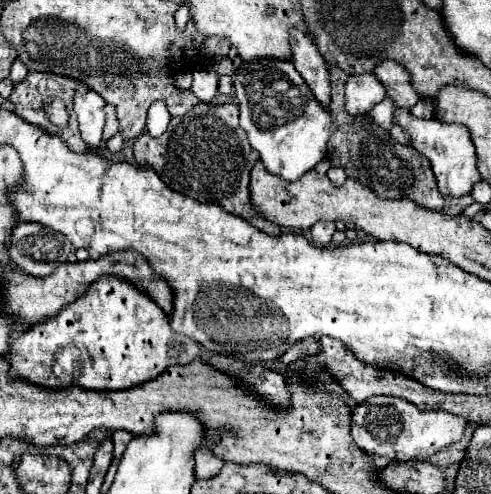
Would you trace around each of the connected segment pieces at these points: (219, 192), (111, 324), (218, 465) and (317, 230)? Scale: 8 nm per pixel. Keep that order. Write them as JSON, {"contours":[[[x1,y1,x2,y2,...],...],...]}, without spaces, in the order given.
{"contours":[[[196,104,188,114,180,116,180,118,172,118,168,124,168,130,160,136,160,138,152,138,146,132,142,136,136,138,134,144,134,158,138,162,138,166,148,166,152,168,168,188,190,196,198,202,208,202,208,204,220,204,224,210,246,218,252,226,260,228,262,232,268,232,270,236,278,236,282,234,278,226,274,228,266,228,266,218,258,214,258,210,252,204,250,198,250,170,254,168,256,160,260,160,260,156,252,150,252,146,248,144,248,138,244,134,244,130,238,124,238,104]],[[102,276,92,282,92,286,76,302,68,304,58,316,34,326,12,342,8,354,8,374,10,380,14,378,14,382,24,380,50,390,62,390,70,386,80,386,84,390,126,390,130,386,156,378,168,366,190,364,198,354,198,342,176,334,170,328,168,316,154,300,150,300,126,280,120,280,116,276]],[[206,442,208,446,202,446,196,452,196,478,212,478,220,474,224,462,212,452,212,442]],[[318,222,318,224,314,224,310,228,312,244,314,246,330,246,334,232,336,232,336,226,332,222]]]}

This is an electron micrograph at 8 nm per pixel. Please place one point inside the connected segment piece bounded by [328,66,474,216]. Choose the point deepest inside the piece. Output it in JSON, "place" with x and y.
{"place":[366,151]}

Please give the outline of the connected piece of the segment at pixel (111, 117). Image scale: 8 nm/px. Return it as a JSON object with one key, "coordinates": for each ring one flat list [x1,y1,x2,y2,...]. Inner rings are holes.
{"coordinates":[[112,104,106,106,106,126,104,126,104,134,102,138,108,140,118,132,118,118,116,118,116,110,112,110]]}

